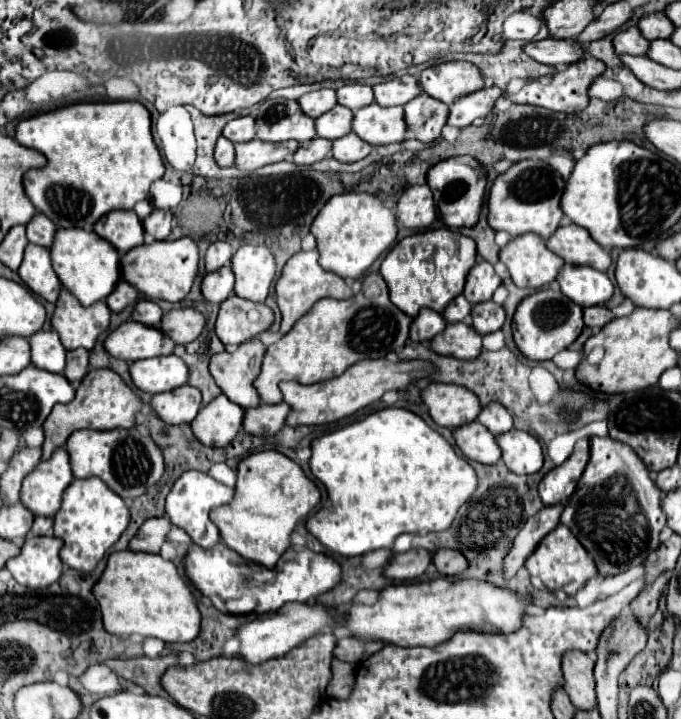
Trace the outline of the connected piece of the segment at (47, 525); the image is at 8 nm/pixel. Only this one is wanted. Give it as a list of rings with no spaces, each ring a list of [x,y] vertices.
[[[34,518],[32,534],[34,536],[50,536],[52,534],[52,518]]]

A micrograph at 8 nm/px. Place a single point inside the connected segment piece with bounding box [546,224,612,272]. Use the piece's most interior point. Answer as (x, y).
(572, 243)

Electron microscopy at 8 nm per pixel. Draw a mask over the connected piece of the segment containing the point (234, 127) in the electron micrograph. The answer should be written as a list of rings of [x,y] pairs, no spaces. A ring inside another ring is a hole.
[[[240,116],[230,120],[224,126],[224,136],[232,142],[248,142],[256,138],[256,128],[254,128],[254,118],[252,116]]]

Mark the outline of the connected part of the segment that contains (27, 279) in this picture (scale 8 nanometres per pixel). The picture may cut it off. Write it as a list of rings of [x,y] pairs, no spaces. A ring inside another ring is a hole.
[[[28,244],[24,250],[24,260],[18,270],[22,282],[46,302],[56,302],[60,292],[60,280],[50,264],[50,252],[42,246]]]

